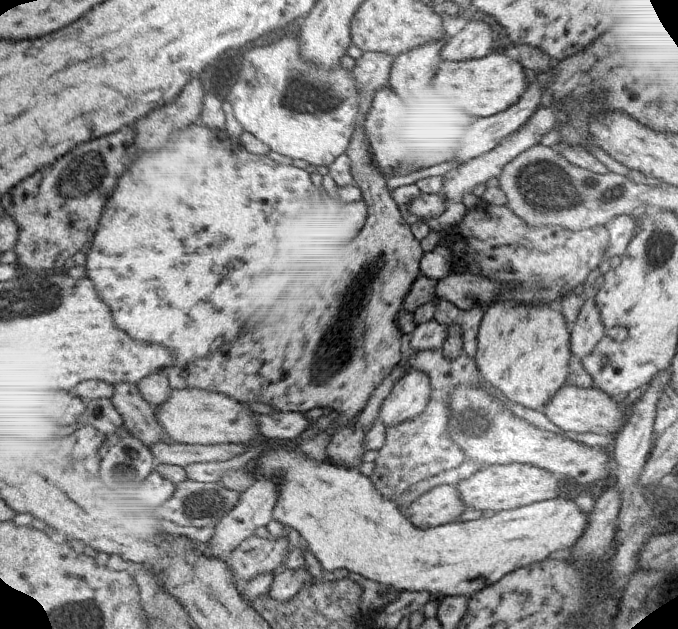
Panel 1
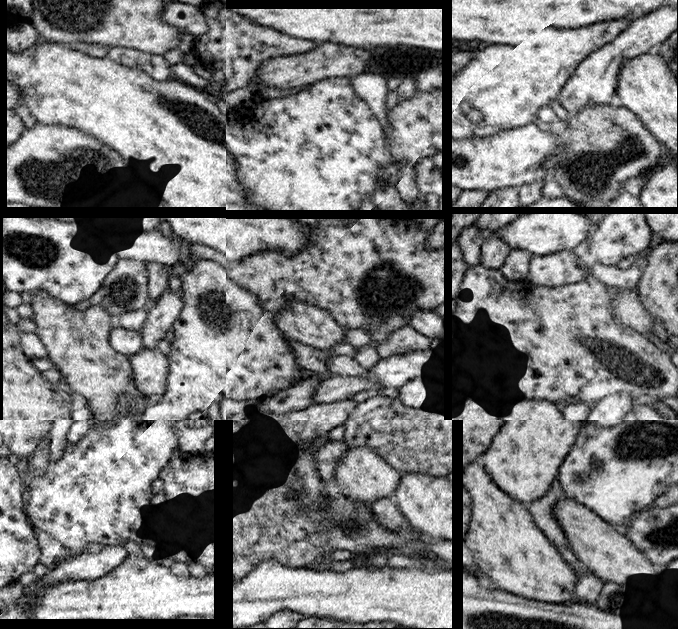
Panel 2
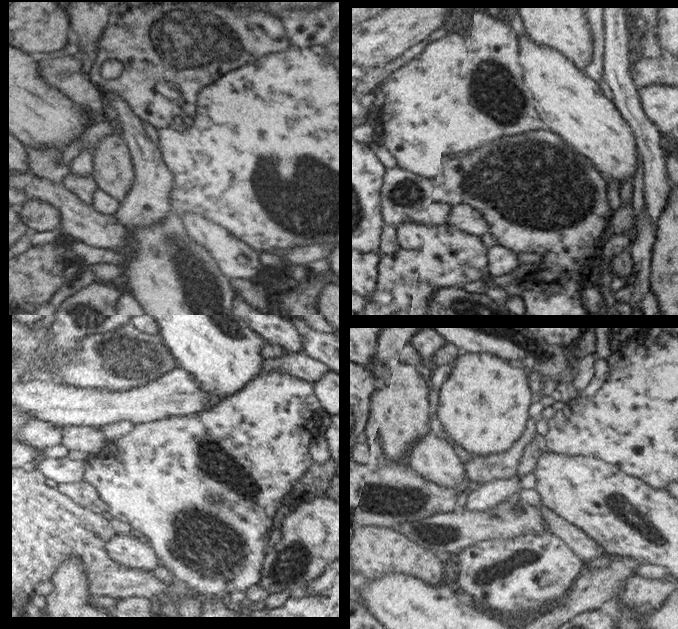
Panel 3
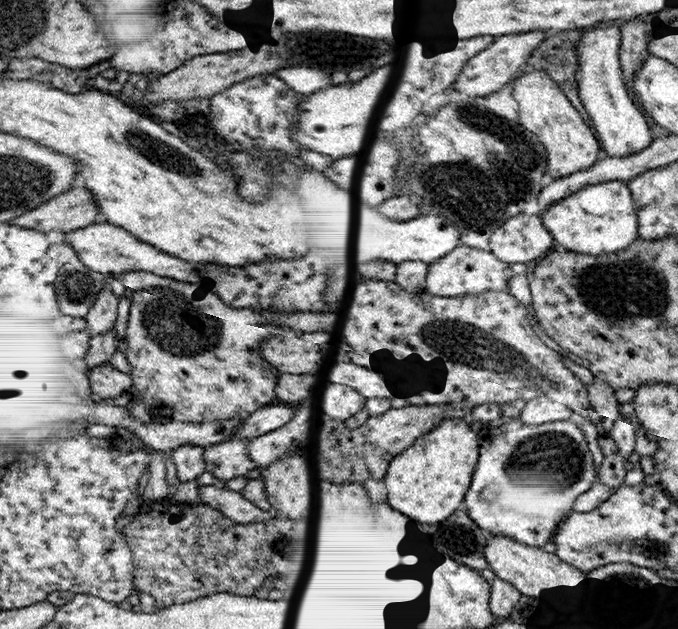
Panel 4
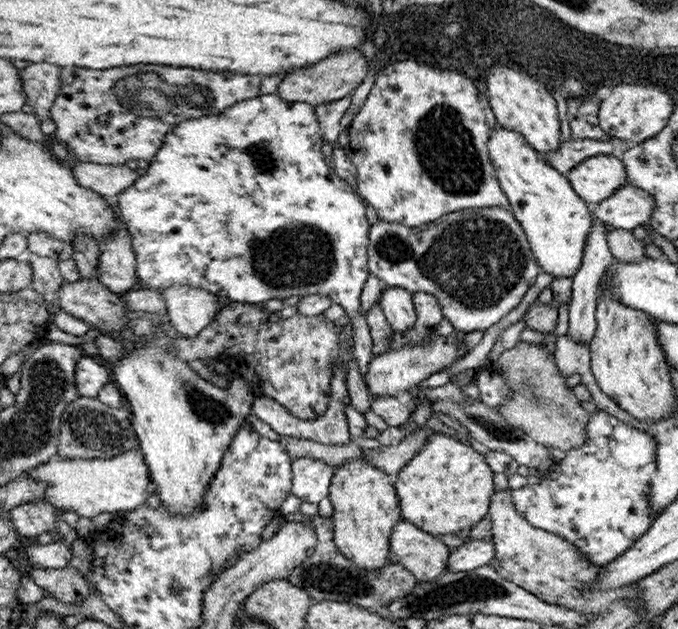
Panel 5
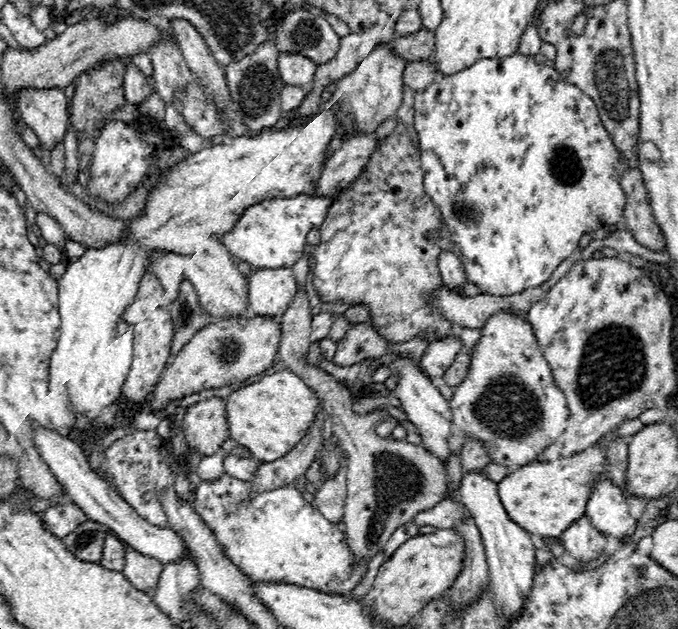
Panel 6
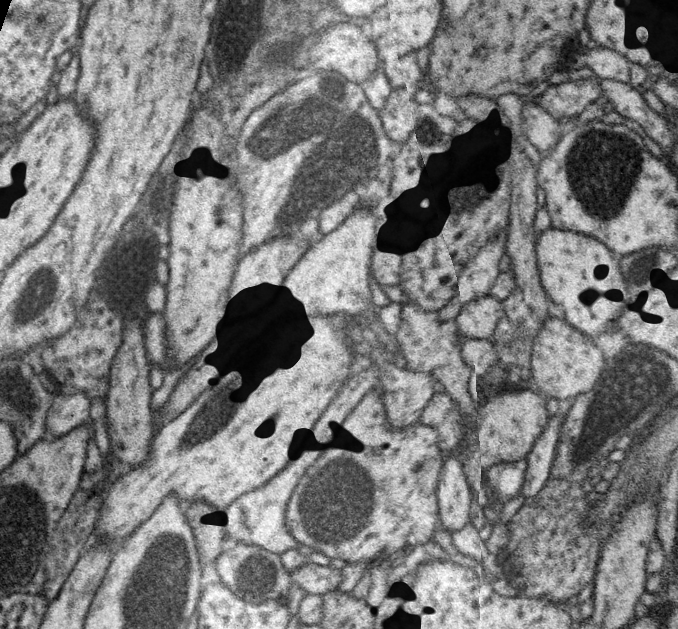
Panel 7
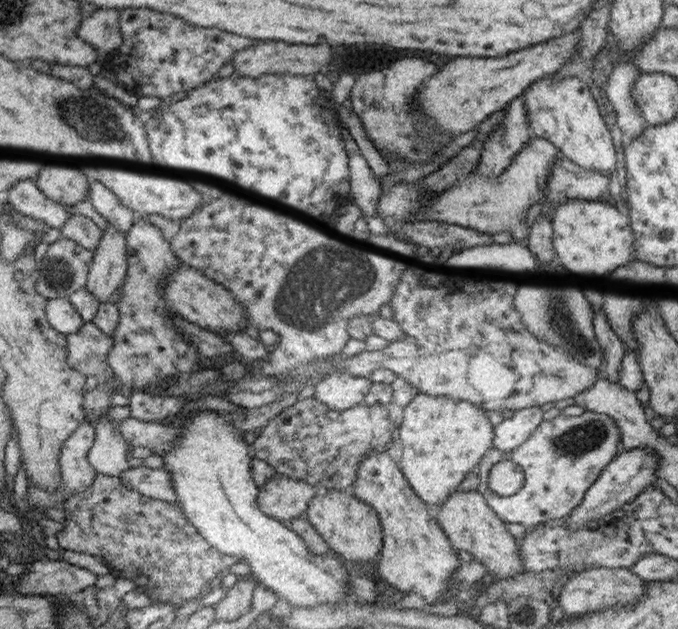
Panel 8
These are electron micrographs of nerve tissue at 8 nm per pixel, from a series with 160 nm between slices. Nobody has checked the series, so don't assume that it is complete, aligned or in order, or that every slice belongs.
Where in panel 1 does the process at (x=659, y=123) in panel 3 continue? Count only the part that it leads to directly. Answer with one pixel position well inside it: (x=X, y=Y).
(x=413, y=70)

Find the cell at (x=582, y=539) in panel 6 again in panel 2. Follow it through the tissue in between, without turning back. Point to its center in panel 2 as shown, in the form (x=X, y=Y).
(x=605, y=145)

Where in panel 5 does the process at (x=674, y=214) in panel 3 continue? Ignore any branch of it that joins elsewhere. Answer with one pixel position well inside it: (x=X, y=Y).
(x=628, y=362)

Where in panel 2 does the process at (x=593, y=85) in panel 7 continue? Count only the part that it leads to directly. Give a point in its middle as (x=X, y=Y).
(x=520, y=342)

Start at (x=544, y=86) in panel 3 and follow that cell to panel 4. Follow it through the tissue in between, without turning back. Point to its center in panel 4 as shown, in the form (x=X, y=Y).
(x=601, y=219)

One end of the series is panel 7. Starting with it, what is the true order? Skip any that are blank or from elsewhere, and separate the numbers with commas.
7, 4, 2, 8, 1, 6, 5, 3

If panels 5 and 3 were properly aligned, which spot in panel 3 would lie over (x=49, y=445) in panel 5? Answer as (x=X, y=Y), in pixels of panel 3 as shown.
(x=80, y=364)

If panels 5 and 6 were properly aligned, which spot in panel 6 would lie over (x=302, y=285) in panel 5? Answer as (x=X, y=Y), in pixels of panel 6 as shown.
(x=454, y=236)

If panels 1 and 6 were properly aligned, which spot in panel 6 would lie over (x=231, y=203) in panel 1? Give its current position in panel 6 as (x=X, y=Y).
(x=547, y=198)

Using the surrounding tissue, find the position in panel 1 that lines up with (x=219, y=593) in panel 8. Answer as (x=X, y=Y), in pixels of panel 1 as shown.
(x=430, y=616)

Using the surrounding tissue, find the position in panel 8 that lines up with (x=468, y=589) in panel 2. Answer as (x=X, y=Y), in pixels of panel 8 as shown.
(x=374, y=600)

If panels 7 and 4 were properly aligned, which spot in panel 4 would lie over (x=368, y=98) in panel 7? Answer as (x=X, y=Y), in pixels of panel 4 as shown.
(x=530, y=202)

